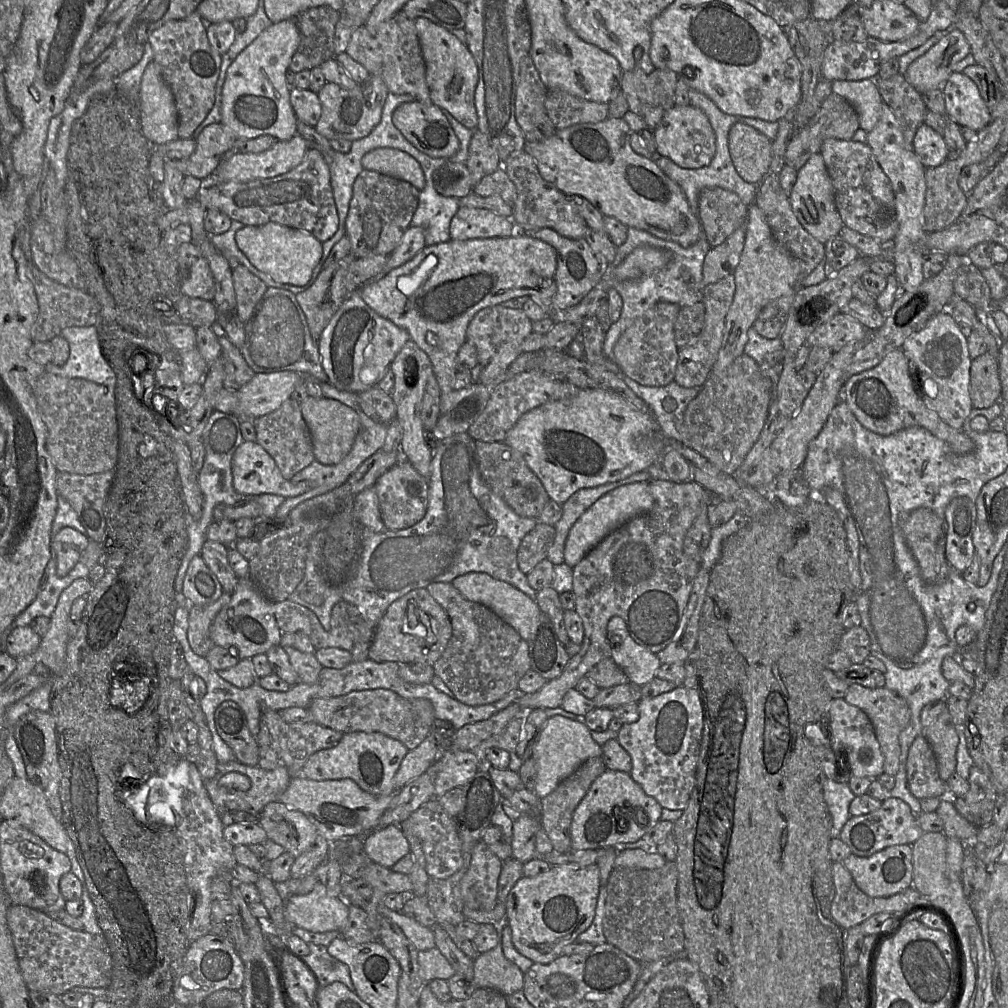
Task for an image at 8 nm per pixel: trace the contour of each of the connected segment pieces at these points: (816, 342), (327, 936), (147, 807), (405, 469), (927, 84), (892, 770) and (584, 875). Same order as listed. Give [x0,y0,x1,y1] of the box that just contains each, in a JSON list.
[[806,312,873,352],[292,927,354,991],[125,758,190,825],[375,459,428,529],[904,27,970,93],[843,684,911,776],[506,864,600,964]]

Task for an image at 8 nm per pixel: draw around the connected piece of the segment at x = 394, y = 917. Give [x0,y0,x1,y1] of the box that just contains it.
[379,905,436,951]

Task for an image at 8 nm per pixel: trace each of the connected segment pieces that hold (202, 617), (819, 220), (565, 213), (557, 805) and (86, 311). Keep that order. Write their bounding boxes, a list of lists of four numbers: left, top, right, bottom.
[[188,593,232,657],[789,153,844,243],[503,150,588,239],[541,756,606,853],[29,261,101,343]]

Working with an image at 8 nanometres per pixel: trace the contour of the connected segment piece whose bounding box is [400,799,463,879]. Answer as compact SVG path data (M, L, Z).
M436 799L428 801L413 812L400 824L400 829L403 834L411 832L419 839L429 877L446 879L462 866L461 842L455 824Z

